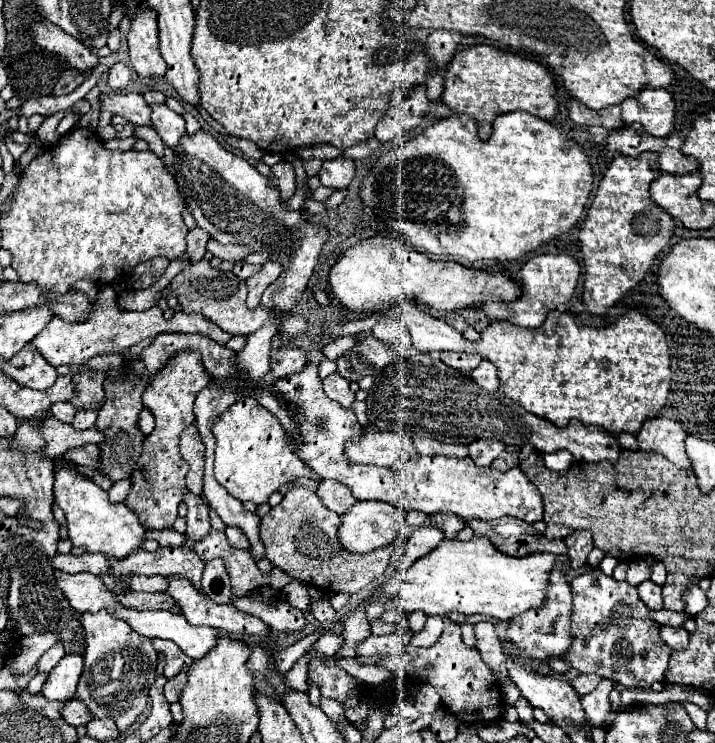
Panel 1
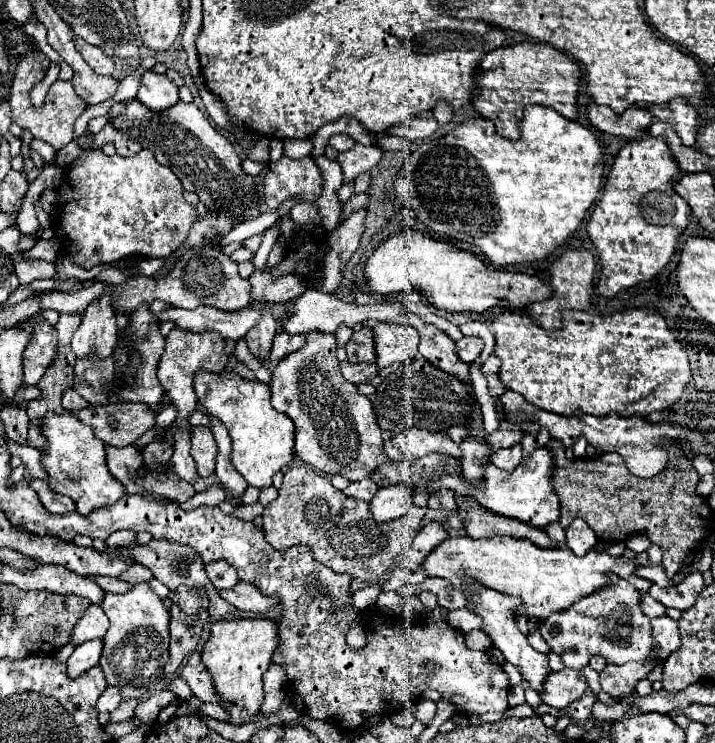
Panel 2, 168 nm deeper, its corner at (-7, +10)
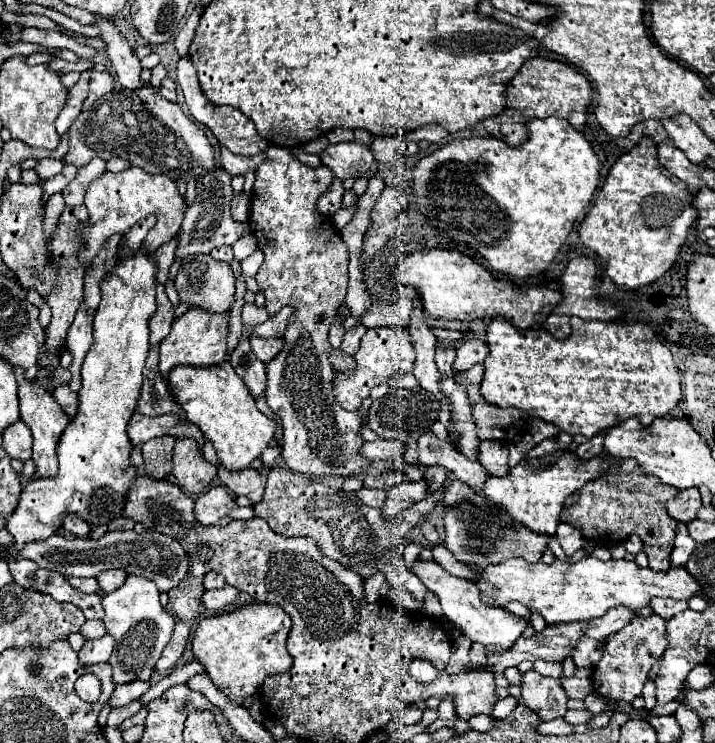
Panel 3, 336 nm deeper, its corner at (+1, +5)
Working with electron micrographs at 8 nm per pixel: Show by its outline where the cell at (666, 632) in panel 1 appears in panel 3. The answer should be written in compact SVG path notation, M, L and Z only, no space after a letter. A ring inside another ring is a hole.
M659 615L649 617L635 617L627 627L611 635L605 643L605 653L597 667L593 669L593 689L597 695L605 699L621 699L631 703L635 697L641 695L645 681L649 679L649 669L667 649L667 633L665 633L665 619Z

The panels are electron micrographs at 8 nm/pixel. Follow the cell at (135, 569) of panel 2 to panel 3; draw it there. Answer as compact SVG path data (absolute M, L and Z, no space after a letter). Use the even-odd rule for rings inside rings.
M111 569L111 571L103 571L103 575L97 577L99 581L99 587L103 593L111 593L115 591L117 587L121 587L127 579L127 573L125 571L119 571L119 569Z

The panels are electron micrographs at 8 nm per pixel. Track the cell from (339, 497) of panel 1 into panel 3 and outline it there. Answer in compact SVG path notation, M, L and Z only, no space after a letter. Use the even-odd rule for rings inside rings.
M359 489L357 497L361 499L361 503L365 503L367 507L381 507L383 497L387 493L383 489Z

